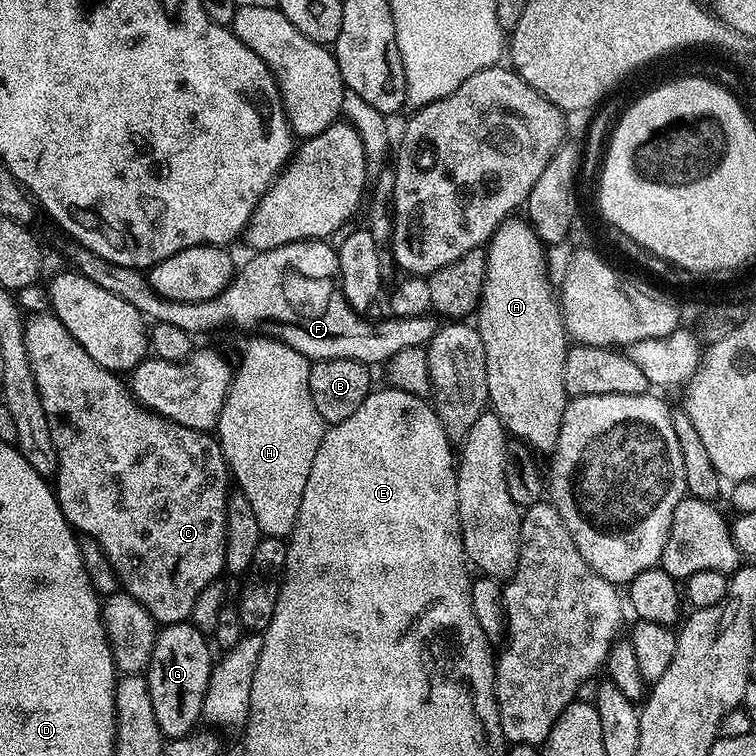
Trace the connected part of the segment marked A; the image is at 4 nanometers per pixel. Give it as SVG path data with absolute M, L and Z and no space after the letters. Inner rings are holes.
M516 219L502 221L486 245L488 265L484 275L484 289L480 292L478 311L474 316L474 325L480 332L482 346L485 347L486 382L489 384L488 404L491 411L499 416L505 429L519 443L528 445L537 453L551 454L558 442L564 406L570 399L564 390L562 378L570 337L564 329L564 313L560 311L560 301L554 295L554 284L552 288L551 282L548 281L545 245L527 219Z

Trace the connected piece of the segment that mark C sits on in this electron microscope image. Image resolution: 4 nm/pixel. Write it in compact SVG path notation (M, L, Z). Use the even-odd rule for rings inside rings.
M51 311L38 312L24 320L24 340L26 354L29 355L29 368L33 371L38 397L42 400L45 416L49 420L53 448L57 451L54 491L62 514L77 533L93 536L101 544L116 572L119 587L132 595L149 612L153 620L161 625L185 623L192 615L198 594L202 594L202 590L206 590L210 582L221 579L225 571L226 502L230 491L230 473L228 463L224 461L224 451L220 448L219 439L208 432L199 432L173 420L167 420L159 412L145 408L133 395L131 387L125 381L124 384L120 381L123 379L117 373L98 366L98 362L94 362L94 358L90 358L90 354L82 350L78 338L74 338L74 334L70 334L70 330L66 330L66 326Z

